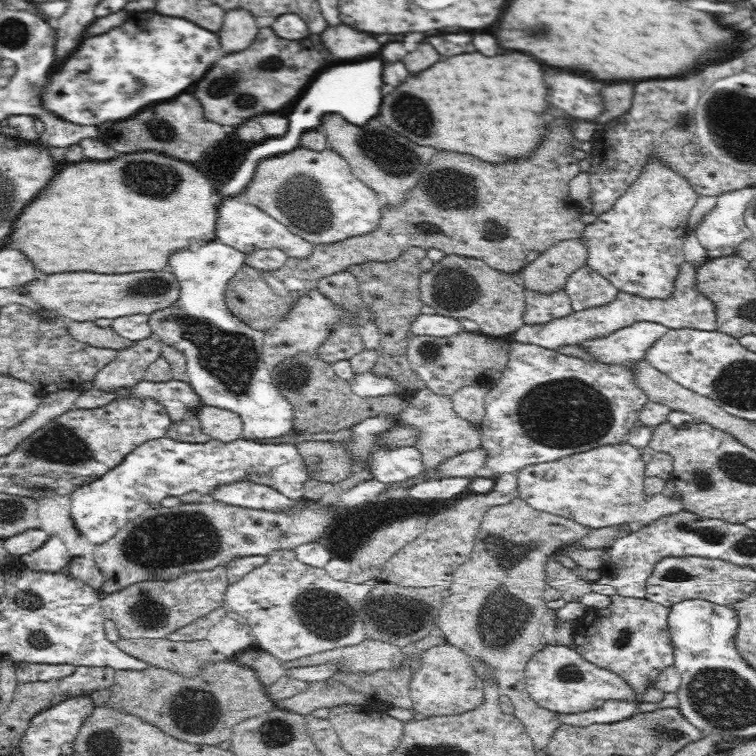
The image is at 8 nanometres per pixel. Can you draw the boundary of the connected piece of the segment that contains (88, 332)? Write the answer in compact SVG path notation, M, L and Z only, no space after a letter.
M92 320L68 322L67 329L71 337L78 340L78 342L96 348L110 348L119 351L135 343L135 341L120 336L111 326L103 328L96 325Z

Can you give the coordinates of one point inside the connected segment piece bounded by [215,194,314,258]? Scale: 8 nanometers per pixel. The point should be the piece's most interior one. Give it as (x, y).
(240, 225)

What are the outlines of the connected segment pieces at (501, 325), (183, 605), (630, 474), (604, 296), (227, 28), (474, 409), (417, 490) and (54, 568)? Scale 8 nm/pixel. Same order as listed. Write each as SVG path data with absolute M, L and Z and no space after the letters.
M446 255L417 280L419 303L432 306L442 316L474 320L479 326L479 334L509 338L522 325L519 316L523 311L525 288L524 280L518 273L500 272L480 259Z
M214 567L207 571L187 572L174 580L143 580L102 596L101 605L105 618L114 621L121 640L160 639L218 610L219 606L223 606L228 585L226 570Z
M628 442L600 445L586 452L522 468L516 474L517 498L524 499L542 514L562 516L590 529L629 523L641 527L683 512L685 508L680 498L645 492L646 464L636 445Z
M588 265L581 266L568 278L565 291L574 311L609 303L618 292L606 278Z
M244 7L225 11L224 20L217 33L224 52L236 52L249 47L258 34L258 18Z
M486 382L459 388L452 396L452 404L457 414L471 424L481 425L484 419L485 396L489 391Z
M436 478L416 483L407 490L407 496L416 500L446 500L462 494L469 488L472 478Z
M52 533L38 550L21 556L30 570L58 573L71 561L66 544Z

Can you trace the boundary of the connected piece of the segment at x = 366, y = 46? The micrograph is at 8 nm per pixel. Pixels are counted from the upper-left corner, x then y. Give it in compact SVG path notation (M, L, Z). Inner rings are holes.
M328 26L322 34L322 44L324 48L334 56L334 58L360 58L360 56L370 56L376 54L382 44L378 44L372 36L356 32L354 28L348 26Z

